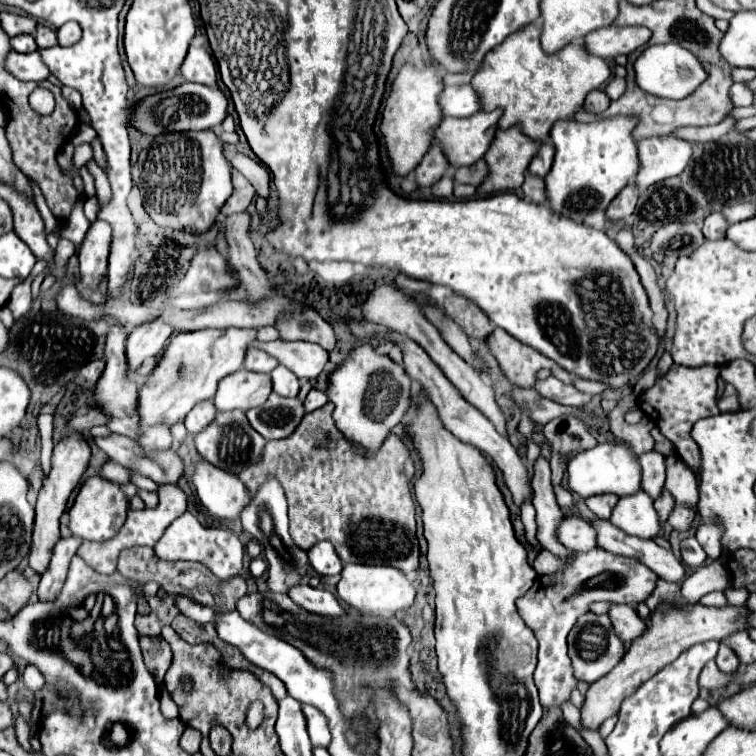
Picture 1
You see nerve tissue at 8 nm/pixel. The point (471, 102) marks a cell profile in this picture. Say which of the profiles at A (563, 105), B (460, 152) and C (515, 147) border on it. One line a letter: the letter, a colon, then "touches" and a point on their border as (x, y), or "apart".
A: touches (478, 94)
B: touches (462, 116)
C: apart

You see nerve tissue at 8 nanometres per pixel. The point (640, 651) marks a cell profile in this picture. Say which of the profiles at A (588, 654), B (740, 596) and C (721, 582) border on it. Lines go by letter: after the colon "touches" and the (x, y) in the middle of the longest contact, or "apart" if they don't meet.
A: touches (610, 669)
B: touches (736, 605)
C: touches (691, 605)

